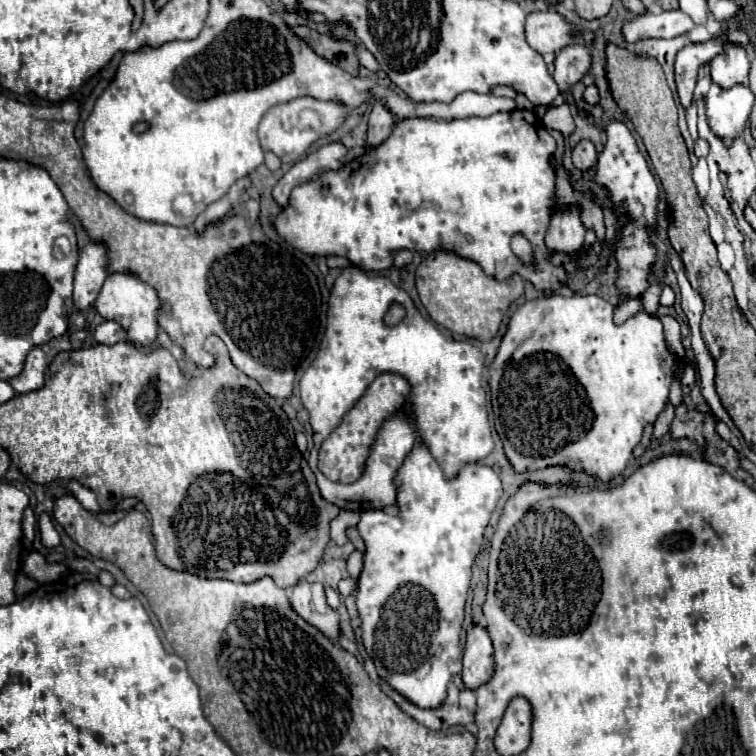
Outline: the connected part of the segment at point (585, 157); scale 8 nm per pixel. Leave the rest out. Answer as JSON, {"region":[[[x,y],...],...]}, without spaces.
{"region":[[[592,141],[576,143],[576,147],[572,149],[572,163],[580,171],[586,171],[586,169],[594,167],[594,163],[596,163],[596,147],[592,145]]]}

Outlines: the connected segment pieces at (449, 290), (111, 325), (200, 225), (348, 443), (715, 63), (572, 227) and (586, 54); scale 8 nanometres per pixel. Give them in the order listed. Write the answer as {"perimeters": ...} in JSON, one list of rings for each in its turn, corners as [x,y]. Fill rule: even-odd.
{"perimeters":[[[[440,247],[440,251],[430,253],[420,263],[416,289],[432,321],[444,325],[452,333],[490,341],[498,333],[500,321],[510,303],[524,293],[524,279],[520,275],[512,275],[506,281],[496,281],[486,275],[478,263]]],[[[104,321],[102,325],[96,327],[94,337],[98,343],[106,343],[106,345],[116,345],[120,339],[126,339],[126,331],[122,329],[120,333],[120,325],[116,321]]],[[[220,199],[220,201],[216,201],[216,203],[208,205],[208,207],[206,207],[198,217],[196,217],[196,221],[192,223],[194,233],[198,233],[198,235],[200,235],[200,233],[204,233],[206,225],[210,225],[210,223],[214,223],[214,221],[222,219],[222,217],[228,213],[230,205],[232,205],[232,203],[224,203],[224,199]]],[[[380,373],[366,389],[366,393],[358,399],[358,403],[342,417],[340,425],[324,439],[320,447],[320,461],[318,469],[330,479],[340,483],[354,483],[360,479],[366,467],[366,457],[378,437],[380,427],[384,425],[386,417],[394,417],[404,413],[408,419],[414,419],[410,407],[410,383],[396,373]]],[[[726,45],[726,49],[710,61],[712,81],[720,87],[732,87],[744,83],[750,69],[750,59],[746,49],[740,45]]],[[[570,207],[564,213],[560,211],[554,213],[544,241],[552,251],[558,251],[564,255],[576,255],[582,251],[584,235],[586,235],[586,227],[580,221],[578,209]]],[[[576,43],[566,45],[564,49],[560,49],[556,53],[554,65],[556,65],[554,81],[560,87],[560,97],[556,97],[551,106],[558,107],[568,99],[566,95],[562,95],[562,91],[566,91],[574,83],[578,83],[582,79],[582,75],[590,69],[590,51]]]]}

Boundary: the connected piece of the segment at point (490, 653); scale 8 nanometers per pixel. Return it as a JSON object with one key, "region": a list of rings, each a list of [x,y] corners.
{"region":[[[474,625],[466,633],[466,649],[464,649],[464,669],[462,681],[468,689],[476,689],[486,683],[494,673],[494,647],[490,635],[484,627]]]}

